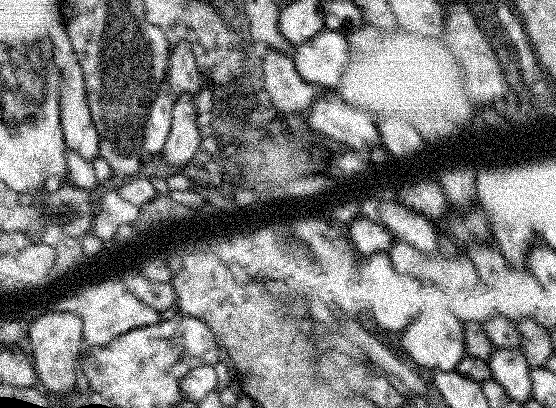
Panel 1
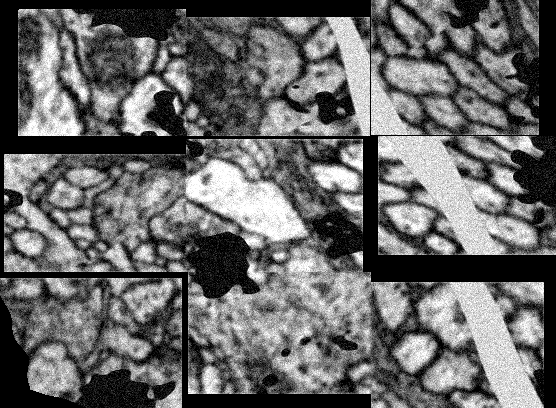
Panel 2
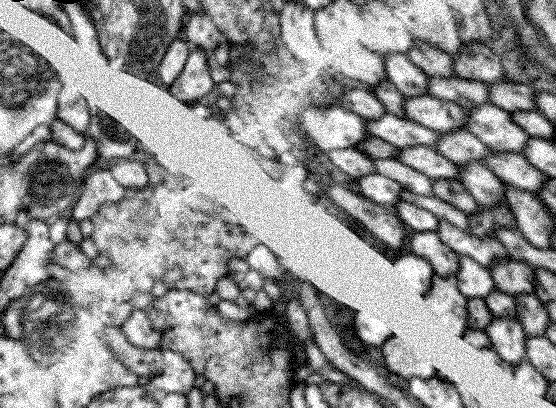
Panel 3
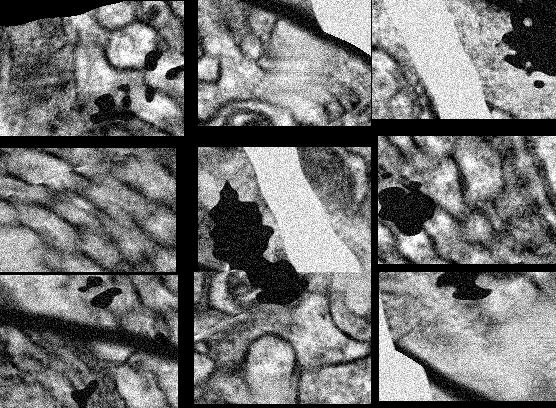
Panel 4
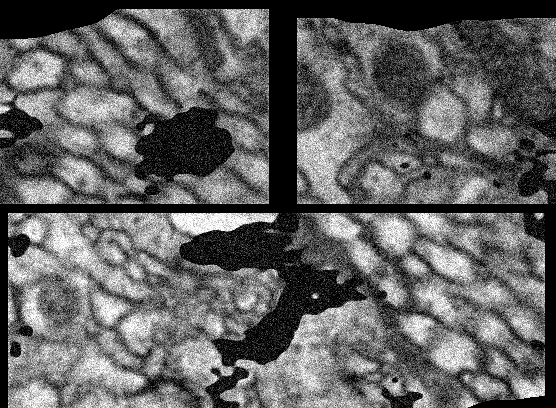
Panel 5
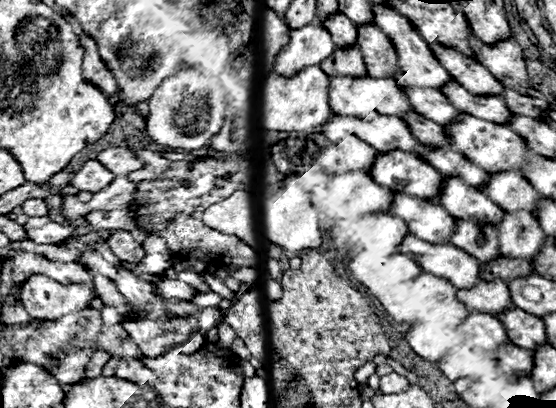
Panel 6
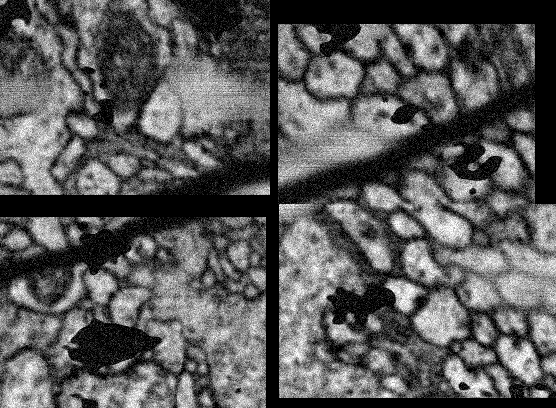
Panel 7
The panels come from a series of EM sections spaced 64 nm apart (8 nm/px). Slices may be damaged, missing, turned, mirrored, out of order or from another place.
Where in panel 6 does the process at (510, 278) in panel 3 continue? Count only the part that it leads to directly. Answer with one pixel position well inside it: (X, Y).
(527, 332)

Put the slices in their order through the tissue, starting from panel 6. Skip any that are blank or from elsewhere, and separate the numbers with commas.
6, 2, 5, 7, 4, 1, 3

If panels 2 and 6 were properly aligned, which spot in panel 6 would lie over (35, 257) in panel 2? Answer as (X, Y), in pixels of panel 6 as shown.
(42, 248)

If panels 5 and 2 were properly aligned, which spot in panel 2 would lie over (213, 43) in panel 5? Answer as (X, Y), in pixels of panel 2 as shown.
(516, 20)

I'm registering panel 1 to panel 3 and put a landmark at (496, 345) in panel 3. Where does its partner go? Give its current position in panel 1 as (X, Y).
(496, 372)

